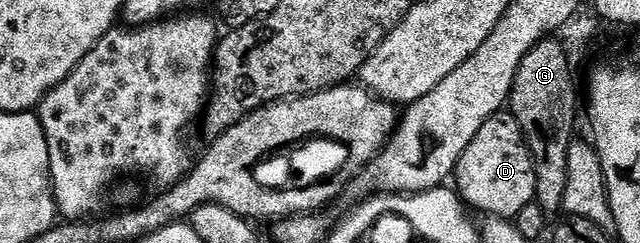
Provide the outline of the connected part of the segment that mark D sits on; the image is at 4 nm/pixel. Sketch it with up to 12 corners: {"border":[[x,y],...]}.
{"border":[[509,110],[480,126],[452,180],[463,205],[513,218],[536,178]]}

